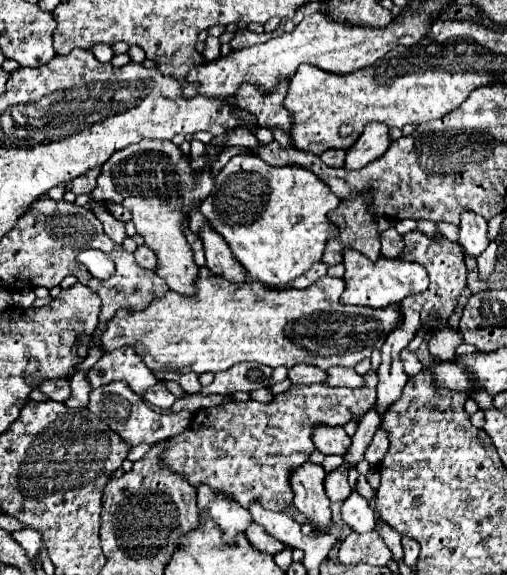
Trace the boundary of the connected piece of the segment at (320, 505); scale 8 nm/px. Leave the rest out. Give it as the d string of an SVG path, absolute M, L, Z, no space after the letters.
M306 462L290 472L290 486L294 488L294 506L310 518L310 524L322 532L332 526L330 500L324 492L326 470L320 464Z

